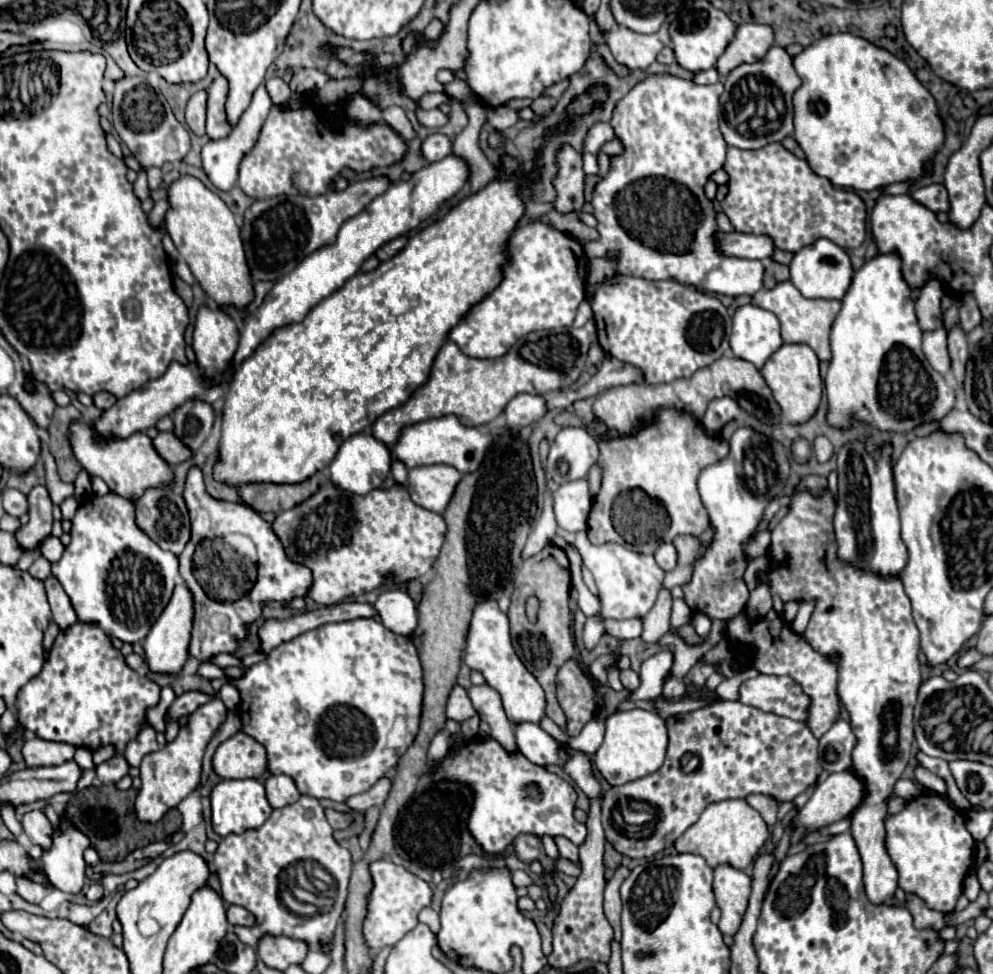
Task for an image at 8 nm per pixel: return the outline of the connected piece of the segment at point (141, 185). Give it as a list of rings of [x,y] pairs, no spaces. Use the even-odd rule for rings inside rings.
[[[144,172],[138,174],[138,178],[136,178],[136,182],[134,182],[134,192],[136,192],[136,196],[142,200],[142,204],[144,204],[142,208],[144,208],[146,212],[150,212],[152,206],[154,206],[154,202],[150,200],[150,188],[148,188],[146,174],[144,174]]]

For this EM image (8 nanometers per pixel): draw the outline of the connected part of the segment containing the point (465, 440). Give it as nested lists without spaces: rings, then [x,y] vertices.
[[[444,416],[438,420],[432,418],[404,428],[400,440],[392,448],[392,454],[398,460],[402,460],[408,468],[416,468],[424,464],[450,464],[458,468],[462,474],[466,474],[466,472],[474,472],[474,468],[482,464],[486,452],[490,452],[490,444],[494,444],[494,436],[482,434],[478,428],[466,428],[454,416]]]

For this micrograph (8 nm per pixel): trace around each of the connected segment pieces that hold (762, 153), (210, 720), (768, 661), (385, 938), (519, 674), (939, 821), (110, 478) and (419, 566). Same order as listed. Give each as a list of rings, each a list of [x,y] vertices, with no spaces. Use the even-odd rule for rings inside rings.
[[[780,142],[766,144],[766,148],[758,150],[728,146],[724,172],[728,174],[728,194],[722,200],[722,212],[730,218],[736,232],[766,234],[774,240],[776,248],[788,252],[798,252],[802,246],[808,246],[818,238],[828,238],[840,248],[858,248],[866,238],[866,206],[862,198],[852,190],[836,188],[830,180],[814,174],[806,160],[796,158]]]
[[[212,698],[210,702],[202,704],[198,712],[188,716],[188,724],[180,728],[176,740],[166,744],[162,750],[148,754],[140,764],[140,794],[136,798],[136,814],[144,822],[158,822],[170,808],[176,808],[198,784],[202,774],[202,758],[206,752],[208,742],[226,720],[226,706],[222,700]]]
[[[774,608],[754,622],[748,618],[746,610],[742,610],[738,616],[726,620],[726,638],[736,660],[740,662],[740,670],[754,668],[760,674],[784,674],[802,686],[802,690],[812,700],[806,722],[810,724],[810,730],[816,738],[822,738],[832,728],[832,724],[838,720],[838,654],[822,656],[822,652],[814,652],[806,636],[798,634],[790,622],[784,622]]]
[[[388,858],[374,860],[370,864],[370,876],[374,886],[370,892],[366,920],[362,922],[362,932],[370,950],[382,950],[384,946],[394,946],[406,932],[410,932],[418,924],[418,912],[424,906],[432,904],[434,892],[428,882],[424,882],[402,866],[396,866]]]
[[[486,600],[474,608],[474,616],[468,630],[468,642],[466,642],[466,664],[470,668],[478,668],[484,674],[486,682],[500,692],[506,716],[512,724],[522,724],[522,722],[538,724],[546,716],[546,694],[542,692],[538,680],[534,680],[534,676],[516,656],[510,642],[508,618],[504,612],[500,612],[498,604],[492,600]]]
[[[924,792],[910,800],[902,812],[886,820],[886,846],[898,870],[898,884],[904,892],[918,894],[938,912],[954,910],[962,896],[962,884],[972,868],[976,840],[966,828],[962,814],[940,794]]]
[[[76,422],[72,424],[72,446],[74,446],[74,456],[82,464],[82,468],[90,476],[100,476],[108,484],[108,488],[118,496],[138,500],[138,496],[142,496],[146,488],[168,488],[174,484],[172,466],[166,464],[166,460],[162,460],[158,452],[154,452],[152,440],[142,432],[136,432],[126,440],[104,442],[104,440],[94,440],[94,430],[90,424]]]
[[[330,480],[304,502],[278,512],[272,528],[282,540],[286,556],[310,568],[312,586],[308,594],[320,606],[332,606],[346,596],[378,588],[386,572],[394,572],[400,580],[422,578],[434,568],[446,536],[442,514],[418,508],[404,484],[390,490],[376,488],[368,496],[354,496],[352,492],[342,492]],[[392,492],[398,492],[402,500],[392,502]]]

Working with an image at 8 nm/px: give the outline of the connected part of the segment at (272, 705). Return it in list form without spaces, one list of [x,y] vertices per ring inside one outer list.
[[[370,618],[370,620],[346,620],[346,622],[338,622],[338,624],[322,624],[322,628],[314,628],[310,632],[304,632],[302,636],[296,636],[294,640],[288,640],[286,644],[280,644],[262,662],[250,666],[244,672],[244,676],[240,676],[240,678],[225,677],[228,683],[240,692],[242,732],[252,736],[254,740],[258,740],[268,752],[268,772],[290,776],[296,782],[300,794],[314,796],[318,800],[320,798],[330,798],[330,800],[336,800],[336,802],[346,802],[350,796],[370,790],[392,766],[396,766],[396,762],[400,758],[396,752],[384,750],[384,738],[388,736],[394,720],[398,716],[402,716],[406,720],[408,736],[412,736],[412,728],[416,730],[416,726],[420,722],[420,704],[422,704],[424,686],[422,686],[422,668],[420,668],[416,646],[412,644],[410,638],[390,632],[388,628],[384,628],[382,622],[376,622],[374,618]]]

